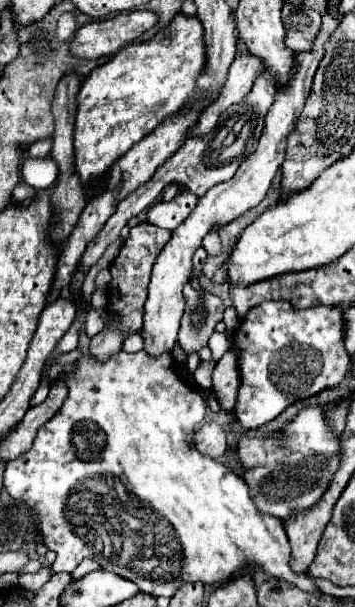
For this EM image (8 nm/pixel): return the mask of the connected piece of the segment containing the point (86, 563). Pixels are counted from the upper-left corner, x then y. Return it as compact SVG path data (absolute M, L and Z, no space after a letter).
M84 559L79 563L79 567L71 573L71 577L83 577L83 575L99 569L101 569L101 566L97 562L92 559Z

